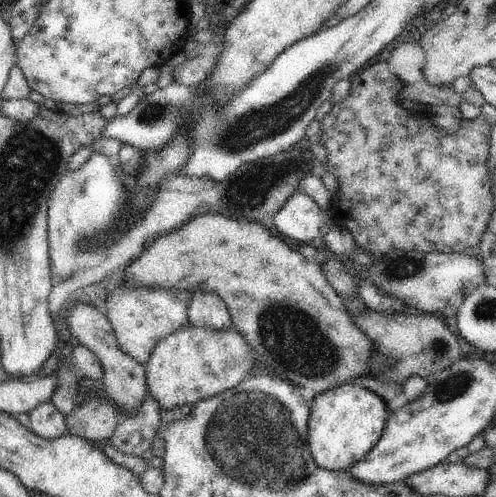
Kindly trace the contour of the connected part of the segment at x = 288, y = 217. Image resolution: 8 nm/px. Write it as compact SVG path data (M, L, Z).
M298 191L282 206L272 220L282 236L295 240L296 244L323 238L334 225L331 211L324 211L306 194Z

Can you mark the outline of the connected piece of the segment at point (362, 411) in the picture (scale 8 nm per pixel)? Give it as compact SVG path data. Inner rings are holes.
M343 383L317 394L310 401L308 443L317 466L332 471L346 471L358 464L380 440L390 411L387 402L364 383Z

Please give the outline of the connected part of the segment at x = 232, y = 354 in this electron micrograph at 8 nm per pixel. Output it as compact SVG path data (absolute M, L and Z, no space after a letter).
M186 324L184 328L168 334L154 348L149 362L144 366L147 390L164 410L185 405L193 407L204 398L212 398L240 384L258 367L252 366L256 358L259 360L256 350L234 324L226 330L212 330L210 326L196 328Z

